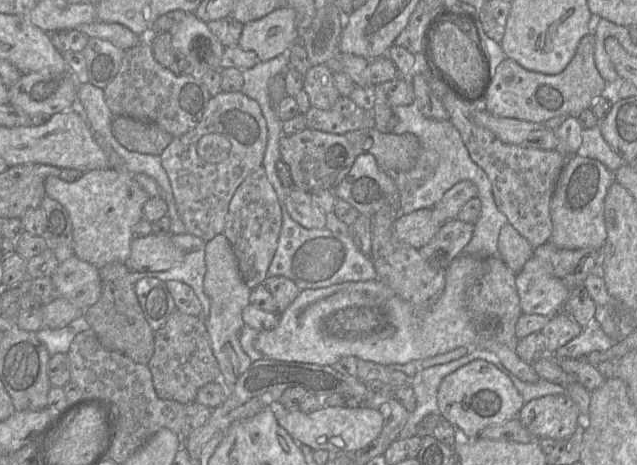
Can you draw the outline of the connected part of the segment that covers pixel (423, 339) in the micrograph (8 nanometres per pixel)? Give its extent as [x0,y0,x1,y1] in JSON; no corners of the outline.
[254,254,540,383]

